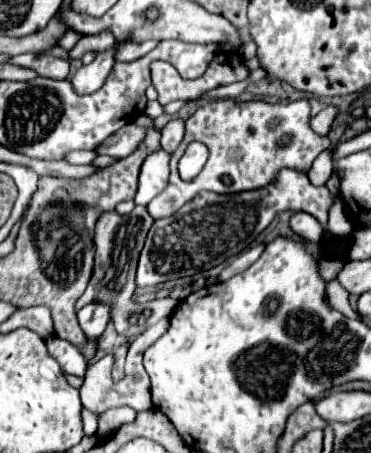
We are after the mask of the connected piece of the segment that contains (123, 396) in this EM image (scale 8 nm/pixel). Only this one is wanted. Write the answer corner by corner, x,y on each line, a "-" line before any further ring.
107,355
107,357
103,357
103,359
99,359
97,363
91,363
91,369
87,369
87,375
85,375
85,381
83,381
83,385
81,385
81,401
83,401
83,407
85,409
89,409
89,411
93,411
93,413
103,413
103,411
107,411
112,408
118,408
123,406
130,406
136,412
149,410
153,406
150,392
150,379
149,379
149,389
145,387
145,389
135,389
135,387
131,387
131,377
133,377
133,371
145,371
144,366
139,363
139,359
127,359
127,365
125,365
125,376
119,383
115,383
113,379
111,379
111,365
113,365
113,357
111,355

